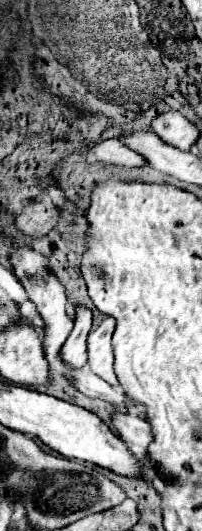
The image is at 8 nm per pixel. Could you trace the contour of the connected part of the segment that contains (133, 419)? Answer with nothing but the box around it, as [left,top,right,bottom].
[109,411,153,458]

